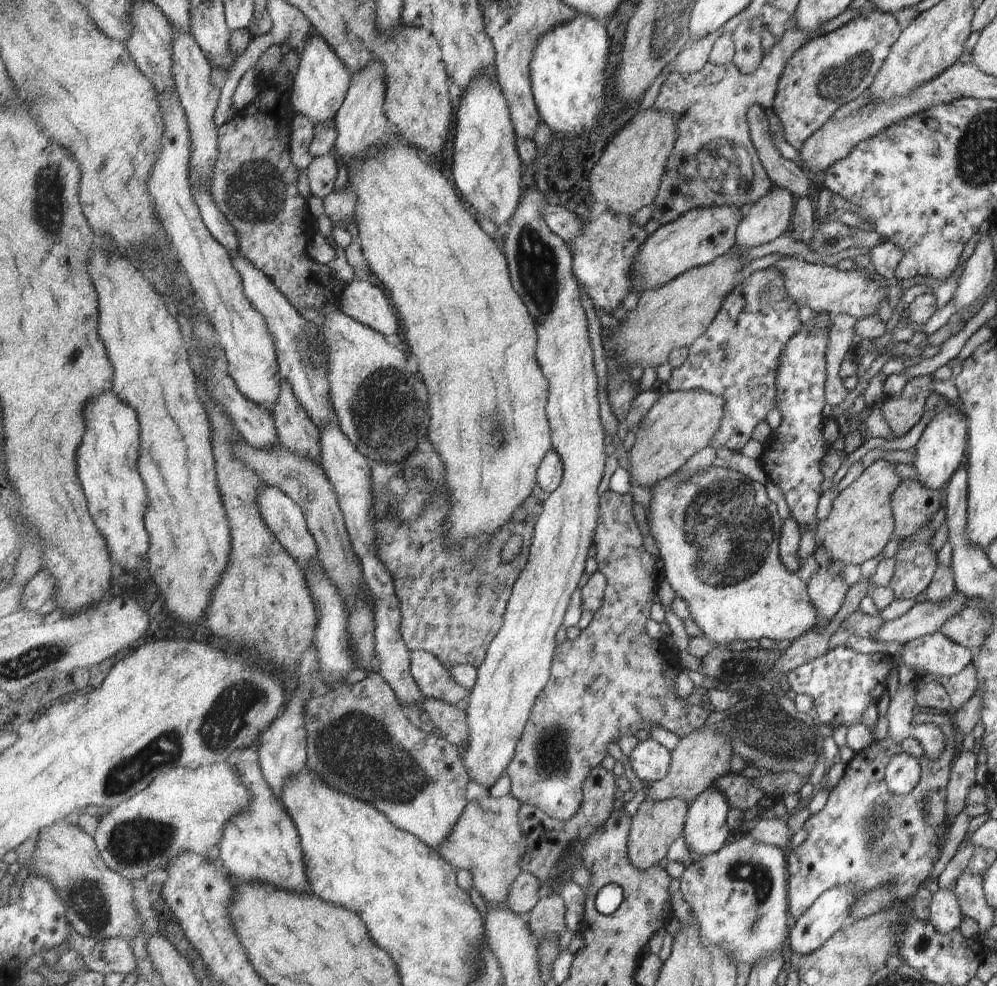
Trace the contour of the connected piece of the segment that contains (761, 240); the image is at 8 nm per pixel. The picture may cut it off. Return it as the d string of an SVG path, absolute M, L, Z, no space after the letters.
M773 185L756 203L744 208L742 220L739 221L737 232L734 234L737 239L735 245L739 248L756 247L771 242L778 236L788 234L793 207L792 194L780 186Z

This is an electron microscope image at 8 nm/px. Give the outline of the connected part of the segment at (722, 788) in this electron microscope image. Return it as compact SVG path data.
M725 773L711 786L717 789L733 809L747 810L757 803L758 788L750 779L738 773Z

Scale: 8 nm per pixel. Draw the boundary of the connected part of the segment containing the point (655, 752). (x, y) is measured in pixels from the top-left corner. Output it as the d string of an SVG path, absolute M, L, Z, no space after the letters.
M649 738L641 741L631 752L629 764L642 783L652 783L670 773L672 751Z

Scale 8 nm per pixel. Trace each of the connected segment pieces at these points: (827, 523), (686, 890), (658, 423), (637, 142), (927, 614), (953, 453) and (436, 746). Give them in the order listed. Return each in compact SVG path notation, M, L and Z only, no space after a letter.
M877 459L867 466L857 479L835 496L827 517L817 522L814 532L815 547L822 544L829 560L859 566L882 552L894 529L890 498L901 482L894 466L895 464L885 459Z
M747 835L730 837L717 852L699 857L686 867L680 876L680 892L693 910L698 933L703 945L717 945L729 955L731 962L758 961L771 953L785 952L788 932L785 915L788 910L786 893L786 852L780 848L756 841Z
M703 389L662 393L634 429L636 440L628 464L631 484L653 488L664 478L677 474L695 453L710 444L724 412L724 400Z
M653 106L637 112L629 122L612 138L602 152L600 160L593 166L590 178L590 189L596 202L606 202L610 211L633 215L643 206L652 204L658 197L663 177L674 146L678 141L679 125L676 114L671 111L660 111Z
M960 591L937 602L916 602L898 618L884 622L873 640L906 643L923 635L937 633L947 619L969 604Z
M948 404L929 420L914 446L915 459L913 461L916 480L921 486L941 492L948 478L964 464L967 436L966 416L961 409Z
M380 672L369 673L361 682L341 684L328 693L314 691L306 704L308 766L323 782L351 797L382 810L395 826L418 836L438 850L453 832L469 802L466 792L472 779L458 746L440 734L421 730L403 712L394 688Z

